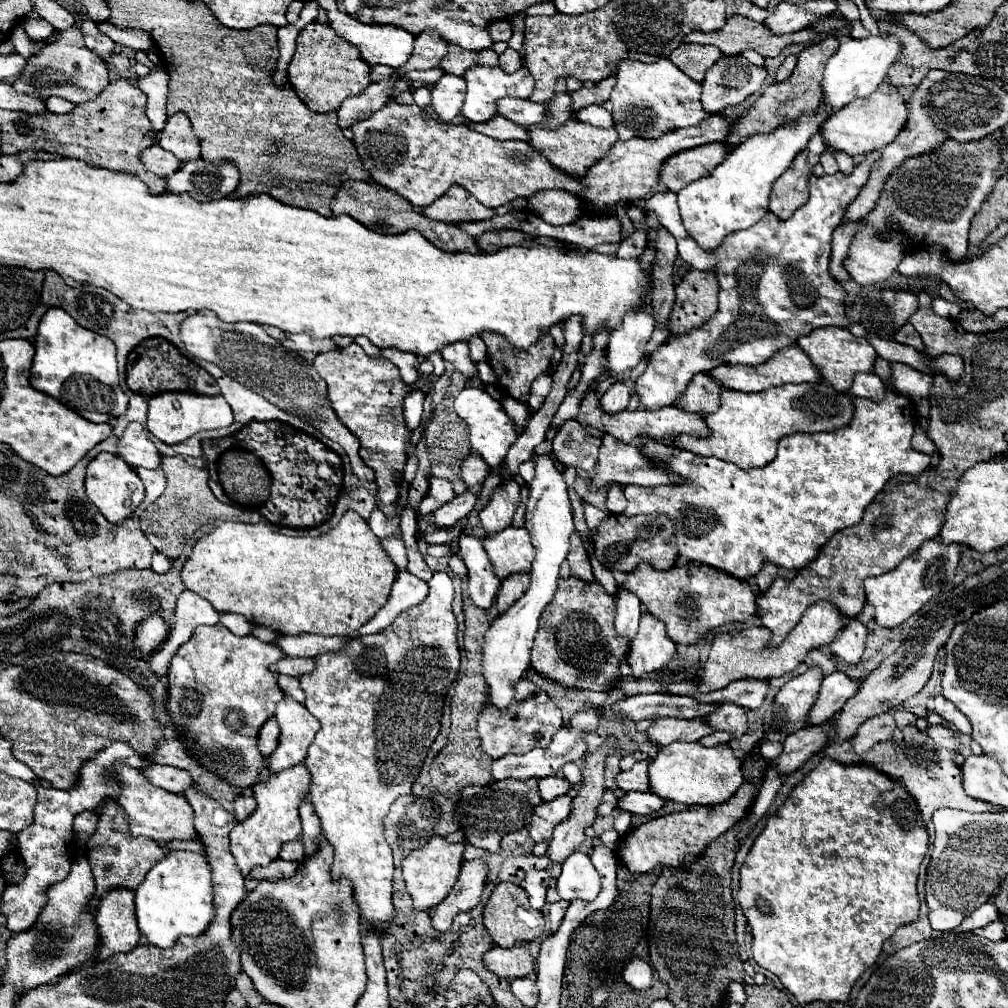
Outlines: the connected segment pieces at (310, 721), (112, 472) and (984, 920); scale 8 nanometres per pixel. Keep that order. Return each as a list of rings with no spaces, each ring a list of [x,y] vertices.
[[[288,696],[276,704],[276,720],[280,722],[282,734],[276,752],[268,756],[272,772],[302,764],[308,746],[320,730],[320,722],[306,710],[306,706]]]
[[[100,452],[86,468],[86,496],[98,506],[98,510],[110,520],[110,522],[122,522],[126,520],[136,506],[144,500],[144,486],[138,474],[116,454]]]
[[[988,900],[984,906],[980,906],[980,908],[974,910],[970,916],[966,916],[964,922],[962,922],[956,930],[960,930],[960,932],[976,930],[976,928],[980,928],[980,926],[990,924],[990,922],[996,920],[996,918],[998,918],[998,908],[996,908],[996,904],[994,904],[992,900]]]

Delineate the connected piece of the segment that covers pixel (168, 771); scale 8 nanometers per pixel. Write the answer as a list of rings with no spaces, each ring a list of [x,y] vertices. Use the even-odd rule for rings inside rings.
[[[150,766],[142,770],[146,774],[146,778],[162,788],[168,790],[172,794],[184,794],[184,790],[188,790],[190,786],[194,786],[194,778],[190,776],[188,770],[182,768],[174,768],[174,766]]]

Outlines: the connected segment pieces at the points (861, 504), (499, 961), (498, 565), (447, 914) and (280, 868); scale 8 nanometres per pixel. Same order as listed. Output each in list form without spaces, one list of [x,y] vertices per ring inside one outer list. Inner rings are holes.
[[[886,388],[886,396],[878,402],[868,398],[854,398],[854,416],[848,426],[832,432],[786,436],[778,444],[778,456],[770,464],[752,470],[742,470],[718,458],[704,458],[680,448],[676,450],[674,446],[654,438],[642,438],[640,450],[650,460],[660,460],[672,466],[684,478],[690,478],[684,482],[684,486],[624,486],[624,496],[628,500],[626,516],[666,514],[676,522],[680,556],[714,566],[742,580],[756,576],[764,560],[782,568],[804,568],[818,556],[820,548],[832,538],[834,532],[862,520],[866,506],[894,474],[920,474],[930,466],[930,456],[914,450],[910,444],[914,422],[914,404],[892,388]]]
[[[518,942],[512,948],[500,948],[494,946],[482,956],[482,962],[488,970],[492,970],[496,976],[508,980],[508,978],[526,978],[534,974],[534,958],[528,950],[528,944]]]
[[[508,526],[502,532],[486,536],[482,546],[492,562],[494,574],[504,580],[512,574],[528,572],[534,560],[534,550],[530,542],[530,534],[526,528]]]
[[[472,860],[472,862],[462,864],[460,876],[452,892],[436,908],[430,910],[434,930],[448,932],[458,912],[468,912],[476,908],[476,904],[480,902],[482,890],[484,890],[486,874],[488,874],[488,868],[482,860]]]
[[[280,858],[274,860],[266,868],[254,868],[252,878],[254,880],[276,880],[276,878],[288,878],[298,870],[298,862],[282,862]]]

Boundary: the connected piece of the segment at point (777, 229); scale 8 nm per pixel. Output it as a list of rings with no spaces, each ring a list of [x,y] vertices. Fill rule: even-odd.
[[[870,152],[850,176],[842,172],[834,176],[824,174],[822,178],[812,176],[808,202],[788,220],[778,220],[772,212],[768,212],[752,228],[726,236],[722,246],[712,252],[698,248],[684,230],[674,192],[656,192],[650,200],[634,202],[644,210],[656,212],[660,224],[676,238],[678,252],[684,262],[690,262],[692,268],[698,270],[710,270],[716,266],[722,290],[718,310],[708,322],[692,332],[670,336],[652,352],[646,372],[636,380],[636,392],[646,410],[658,410],[674,404],[696,372],[712,370],[720,364],[756,366],[766,362],[780,348],[792,346],[798,336],[824,326],[844,328],[848,324],[844,314],[844,290],[828,270],[832,232],[840,224],[846,206],[866,184],[870,168],[874,166],[872,162],[878,158],[880,152]]]

